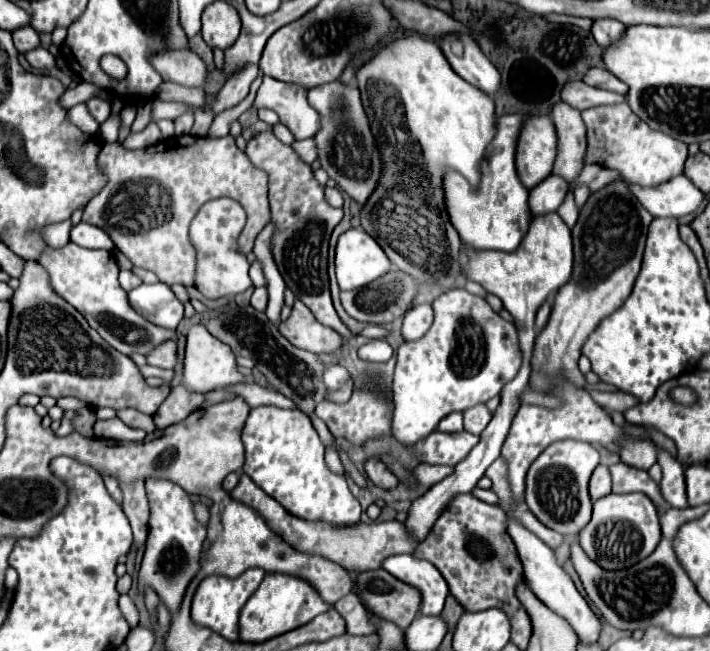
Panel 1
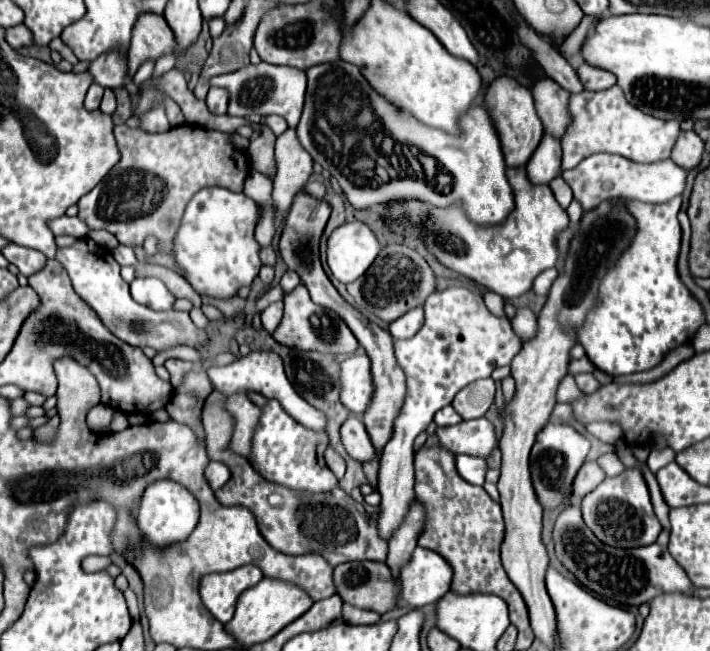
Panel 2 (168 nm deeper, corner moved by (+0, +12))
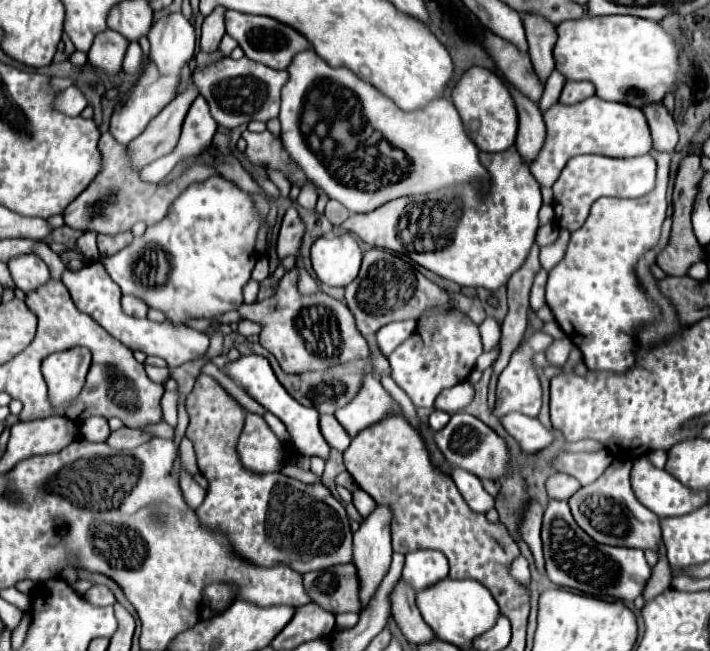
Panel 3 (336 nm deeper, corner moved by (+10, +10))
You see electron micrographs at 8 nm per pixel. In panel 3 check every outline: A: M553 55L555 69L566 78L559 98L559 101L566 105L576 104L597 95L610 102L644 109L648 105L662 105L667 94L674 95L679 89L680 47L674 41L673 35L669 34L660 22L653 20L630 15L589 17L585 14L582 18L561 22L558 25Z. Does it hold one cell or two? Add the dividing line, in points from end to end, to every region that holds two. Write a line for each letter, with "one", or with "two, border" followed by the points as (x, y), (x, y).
A: two, border (566, 80), (585, 79), (590, 81), (595, 86), (596, 94)

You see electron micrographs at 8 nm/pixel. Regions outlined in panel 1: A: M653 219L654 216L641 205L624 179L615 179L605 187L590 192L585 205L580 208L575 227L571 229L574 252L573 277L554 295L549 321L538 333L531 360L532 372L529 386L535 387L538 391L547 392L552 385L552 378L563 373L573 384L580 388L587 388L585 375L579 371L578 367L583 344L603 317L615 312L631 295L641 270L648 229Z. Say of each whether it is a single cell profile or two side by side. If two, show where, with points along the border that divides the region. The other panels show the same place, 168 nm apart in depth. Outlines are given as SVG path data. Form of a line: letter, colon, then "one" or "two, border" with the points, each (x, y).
A: one

